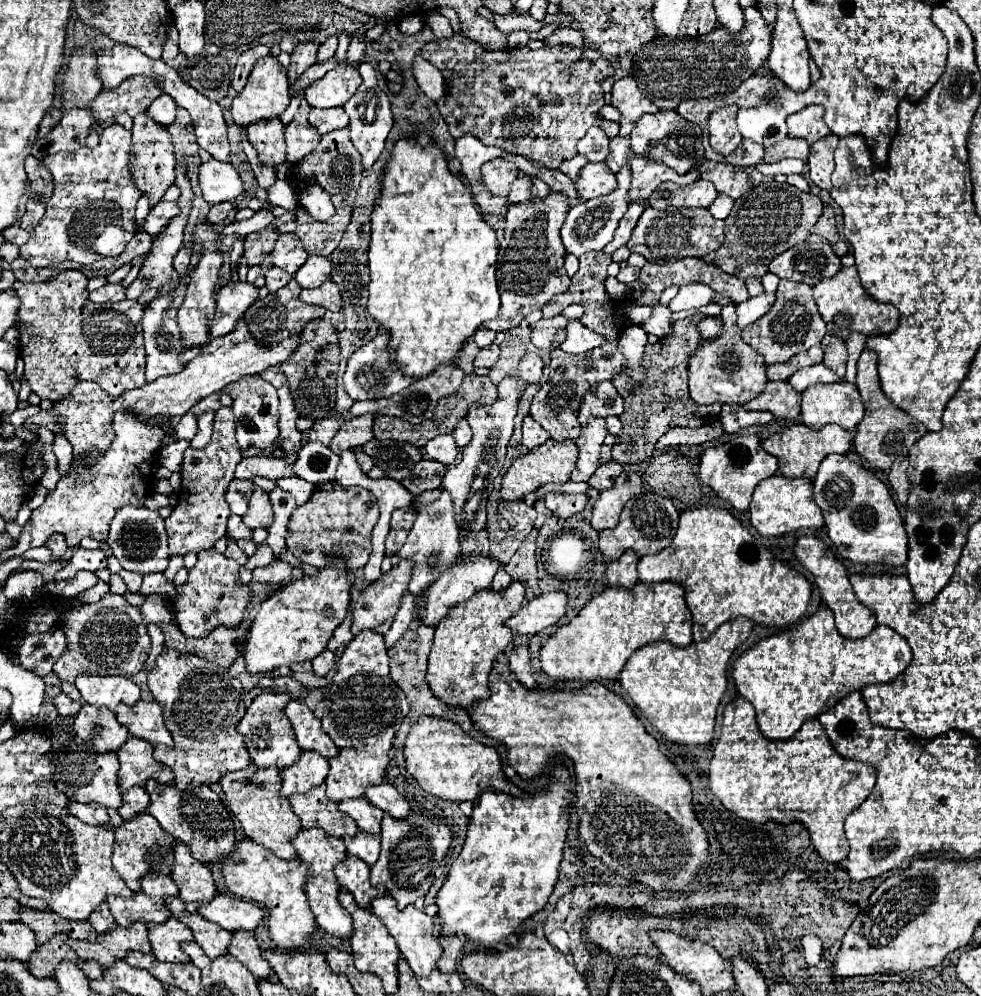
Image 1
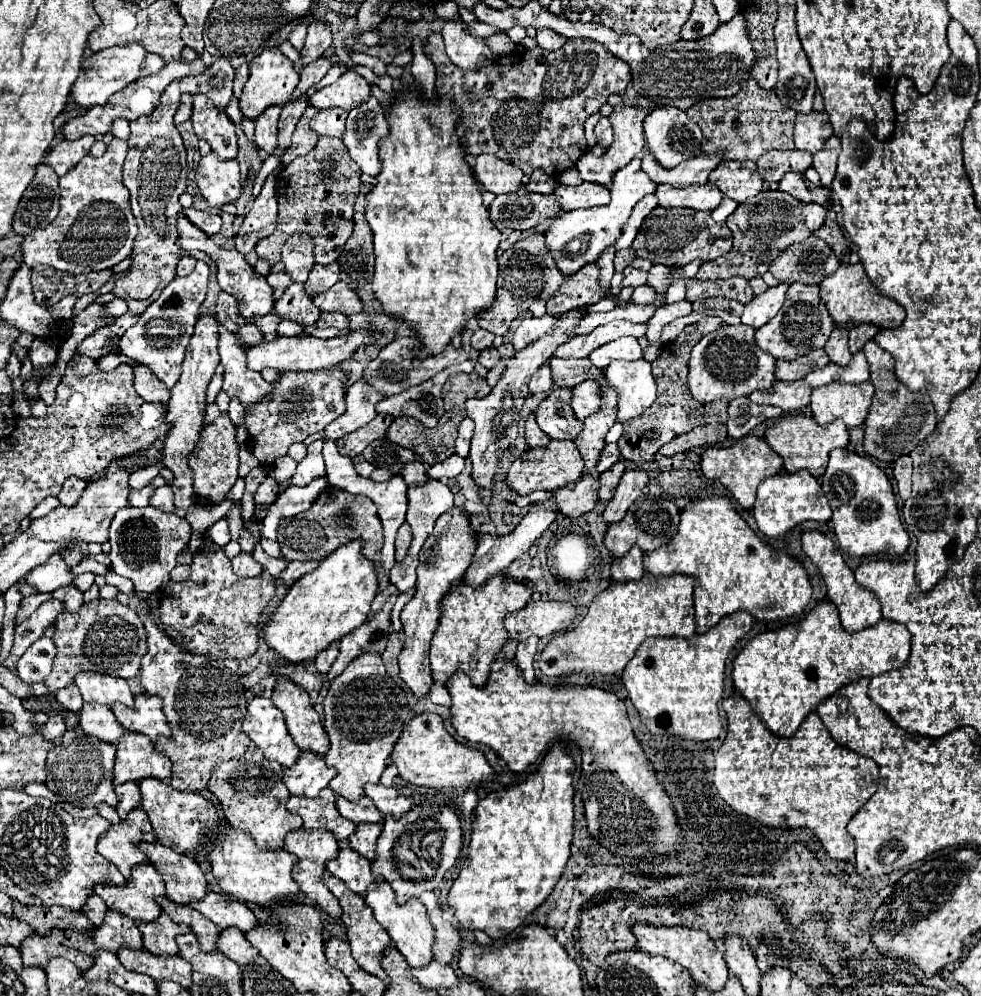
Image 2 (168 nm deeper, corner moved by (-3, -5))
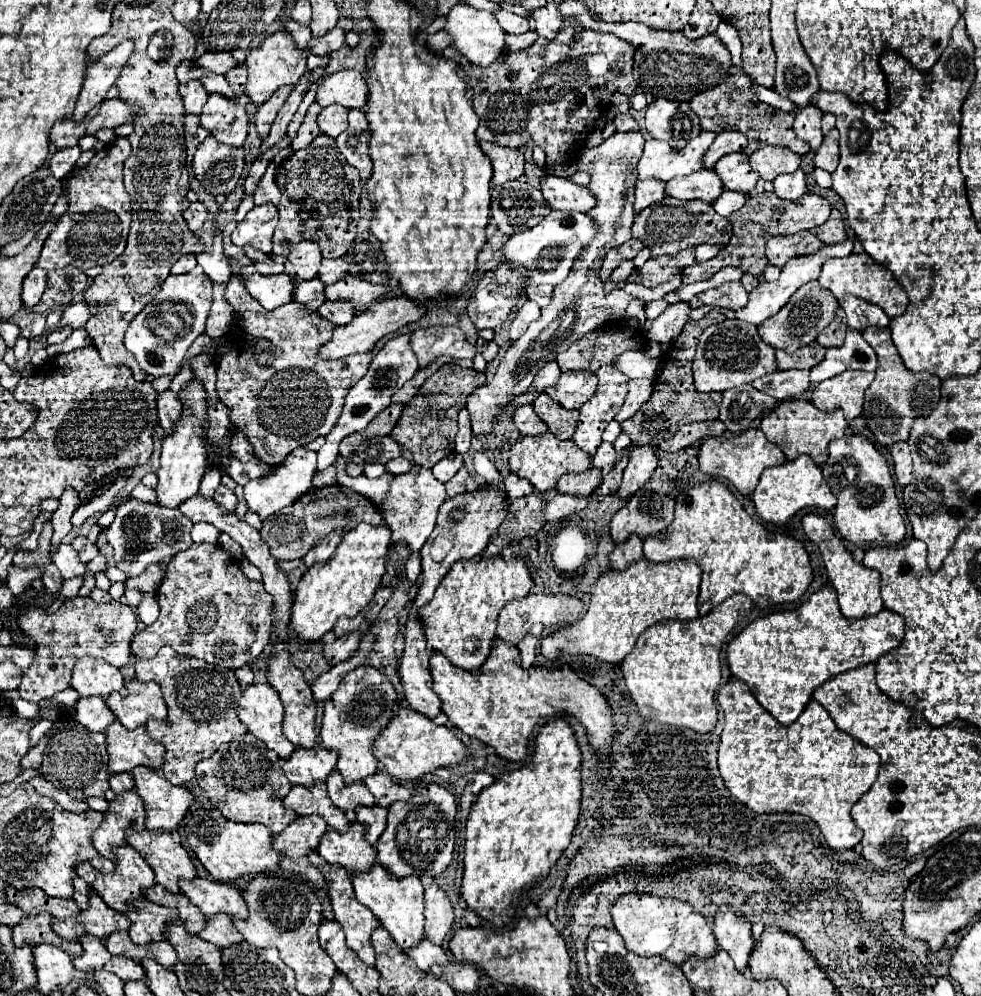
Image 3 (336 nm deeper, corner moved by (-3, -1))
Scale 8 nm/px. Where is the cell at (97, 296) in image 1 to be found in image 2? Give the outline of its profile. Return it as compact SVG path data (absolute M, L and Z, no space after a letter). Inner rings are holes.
M89 304L81 314L77 314L73 318L73 330L71 330L71 336L63 342L63 344L71 344L71 346L77 346L79 342L83 342L89 334L93 334L97 328L103 328L103 326L109 326L111 322L115 320L105 320L101 316L101 312L105 310L103 304Z

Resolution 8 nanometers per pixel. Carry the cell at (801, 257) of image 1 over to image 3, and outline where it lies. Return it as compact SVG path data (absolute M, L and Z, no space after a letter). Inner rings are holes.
M797 232L791 236L777 236L771 238L767 242L767 260L777 266L783 268L787 260L797 258L797 256L807 256L813 254L815 250L821 250L825 244L819 242L819 238L811 232Z

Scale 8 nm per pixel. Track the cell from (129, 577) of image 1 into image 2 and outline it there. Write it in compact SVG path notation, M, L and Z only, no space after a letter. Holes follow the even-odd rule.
M149 610L139 612L139 616L145 622L149 644L141 660L139 680L149 694L163 698L163 712L171 728L171 736L165 740L167 746L159 748L173 762L169 784L181 792L201 792L217 764L243 754L251 744L249 736L241 730L247 704L245 688L241 678L227 670L223 662L175 650L175 644L163 638L159 626L153 624Z

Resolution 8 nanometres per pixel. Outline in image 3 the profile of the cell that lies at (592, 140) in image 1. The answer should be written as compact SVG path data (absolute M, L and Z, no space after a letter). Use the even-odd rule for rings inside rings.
M619 114L619 116L615 116L613 120L611 120L613 124L615 124L615 128L619 130L619 132L629 132L629 130L639 130L639 126L637 126L637 122L629 116L629 114Z

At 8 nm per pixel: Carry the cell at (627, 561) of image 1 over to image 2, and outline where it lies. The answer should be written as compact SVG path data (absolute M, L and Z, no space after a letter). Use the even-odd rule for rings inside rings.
M633 546L625 556L617 558L611 566L611 576L617 582L625 582L625 580L639 580L645 570L643 570L643 562L641 562L641 548Z

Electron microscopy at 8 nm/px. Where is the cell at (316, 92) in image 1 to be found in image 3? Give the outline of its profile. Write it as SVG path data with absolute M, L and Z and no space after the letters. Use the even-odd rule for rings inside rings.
M341 70L329 74L325 82L317 90L317 104L341 104L345 108L363 108L367 104L369 88L361 72L357 70Z

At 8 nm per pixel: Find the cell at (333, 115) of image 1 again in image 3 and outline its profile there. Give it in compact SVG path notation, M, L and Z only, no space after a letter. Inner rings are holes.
M331 104L327 108L321 110L321 114L317 116L317 126L321 128L323 134L337 138L341 132L347 130L347 108L339 106L339 104Z

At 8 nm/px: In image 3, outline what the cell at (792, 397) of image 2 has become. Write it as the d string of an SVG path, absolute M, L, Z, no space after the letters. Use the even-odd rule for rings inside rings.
M775 370L753 382L753 386L775 400L795 400L801 398L809 388L809 370Z

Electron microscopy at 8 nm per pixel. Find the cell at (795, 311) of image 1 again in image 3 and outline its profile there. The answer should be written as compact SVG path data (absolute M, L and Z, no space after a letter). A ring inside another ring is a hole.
M811 280L791 296L787 306L783 306L775 316L767 318L759 326L759 336L763 338L763 342L773 346L775 350L795 352L795 350L815 342L815 338L825 330L825 326L831 324L831 320L835 318L837 308L839 308L837 298L829 290L821 288L817 280Z

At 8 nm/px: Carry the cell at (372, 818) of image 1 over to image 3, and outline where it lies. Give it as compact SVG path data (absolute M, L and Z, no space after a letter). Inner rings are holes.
M337 770L327 778L327 790L329 790L333 804L341 808L343 812L353 812L355 806L373 806L375 804L375 798L371 798L363 782L343 786L343 778Z

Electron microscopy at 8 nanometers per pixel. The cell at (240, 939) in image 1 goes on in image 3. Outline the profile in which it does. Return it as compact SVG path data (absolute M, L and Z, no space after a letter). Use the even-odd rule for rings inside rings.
M217 914L215 918L207 918L207 928L199 934L199 938L219 948L227 948L243 942L243 936L235 930L235 924L227 914Z

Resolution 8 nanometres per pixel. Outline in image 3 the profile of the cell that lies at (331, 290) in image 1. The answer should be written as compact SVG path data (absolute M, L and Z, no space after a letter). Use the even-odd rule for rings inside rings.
M347 274L339 282L325 288L325 298L327 300L347 300L353 304L357 312L363 312L369 308L371 302L379 300L387 292L389 292L389 286L375 286L375 284L363 282Z

